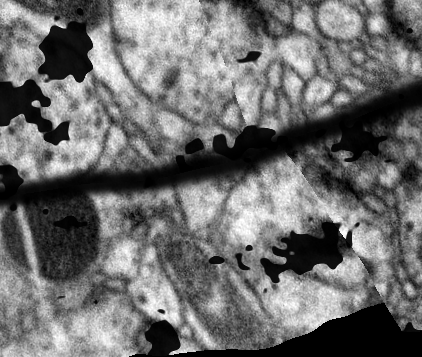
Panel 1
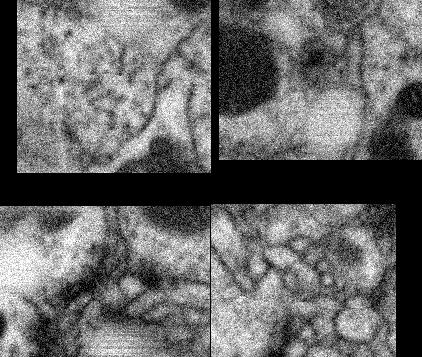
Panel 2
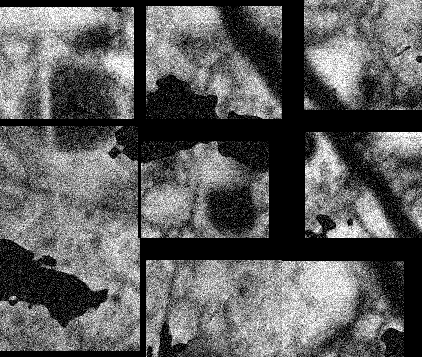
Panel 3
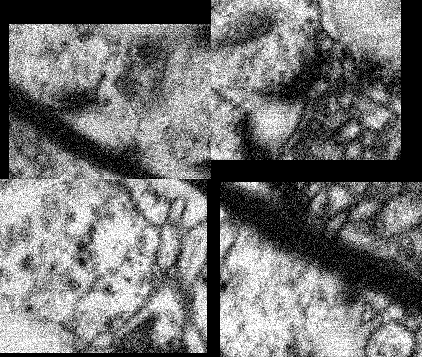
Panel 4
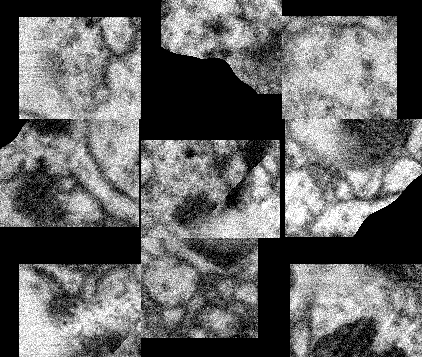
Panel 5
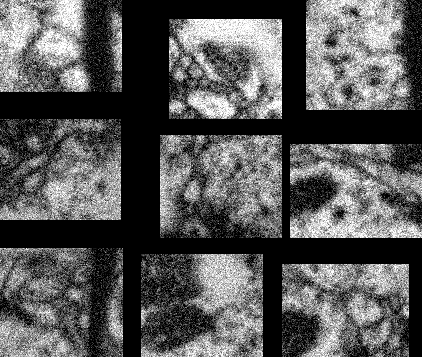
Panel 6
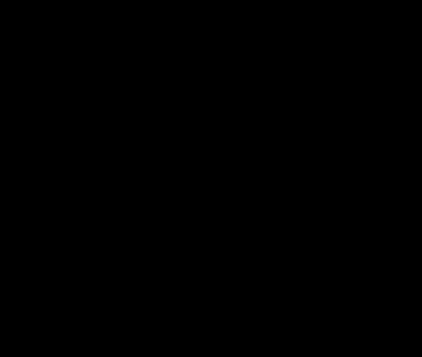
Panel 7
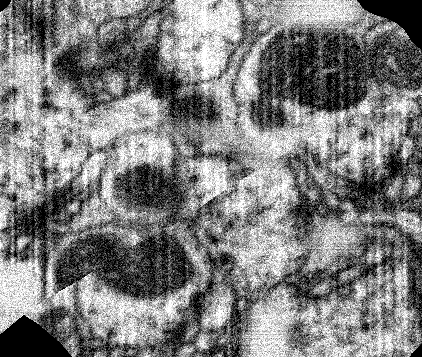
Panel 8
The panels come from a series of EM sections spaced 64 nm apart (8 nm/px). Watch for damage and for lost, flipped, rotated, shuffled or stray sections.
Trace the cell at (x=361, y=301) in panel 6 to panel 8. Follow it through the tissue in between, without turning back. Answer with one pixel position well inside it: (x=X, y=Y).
(x=217, y=308)

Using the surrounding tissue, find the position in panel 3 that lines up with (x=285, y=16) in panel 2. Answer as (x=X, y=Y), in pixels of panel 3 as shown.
(x=129, y=54)

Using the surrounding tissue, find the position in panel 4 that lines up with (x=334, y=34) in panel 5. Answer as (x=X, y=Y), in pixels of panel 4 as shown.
(x=125, y=305)

